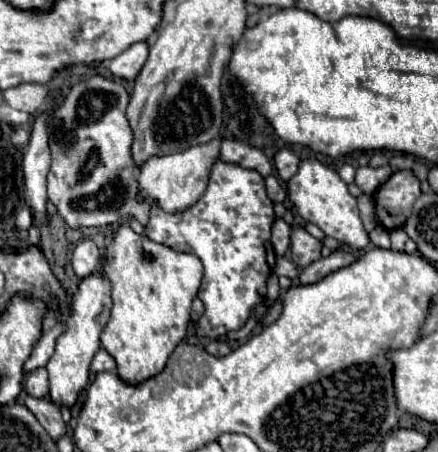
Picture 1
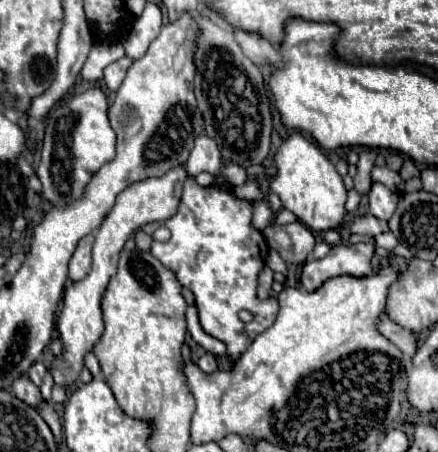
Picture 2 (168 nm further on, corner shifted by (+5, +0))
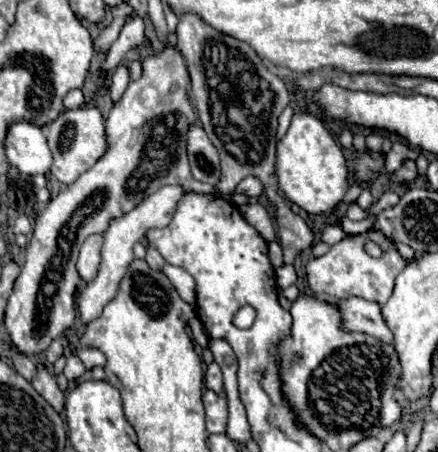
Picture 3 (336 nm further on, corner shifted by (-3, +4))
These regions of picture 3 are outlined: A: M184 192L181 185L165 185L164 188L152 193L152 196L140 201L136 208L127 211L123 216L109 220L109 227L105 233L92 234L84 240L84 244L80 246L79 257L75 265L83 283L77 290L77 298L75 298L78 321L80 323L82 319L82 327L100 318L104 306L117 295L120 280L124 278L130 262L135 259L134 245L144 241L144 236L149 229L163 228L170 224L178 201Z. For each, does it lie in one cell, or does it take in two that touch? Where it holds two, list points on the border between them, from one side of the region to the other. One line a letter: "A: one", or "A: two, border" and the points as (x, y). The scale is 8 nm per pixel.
A: two, border (103, 234), (97, 271), (90, 280), (83, 283)

